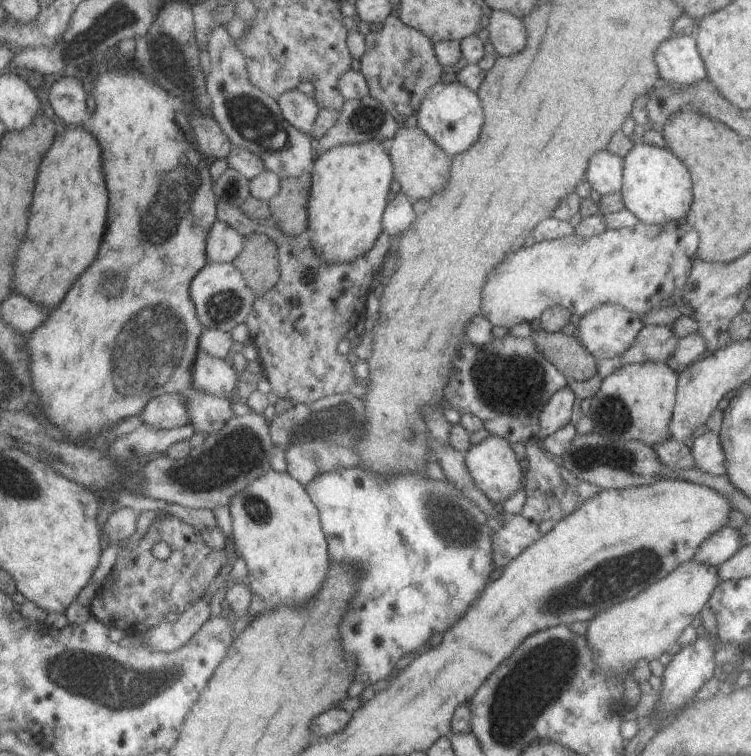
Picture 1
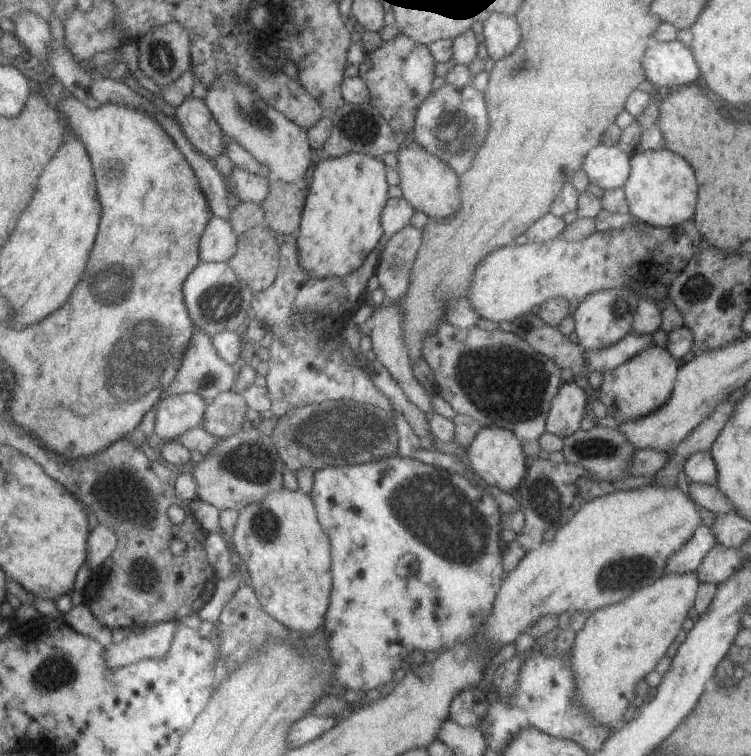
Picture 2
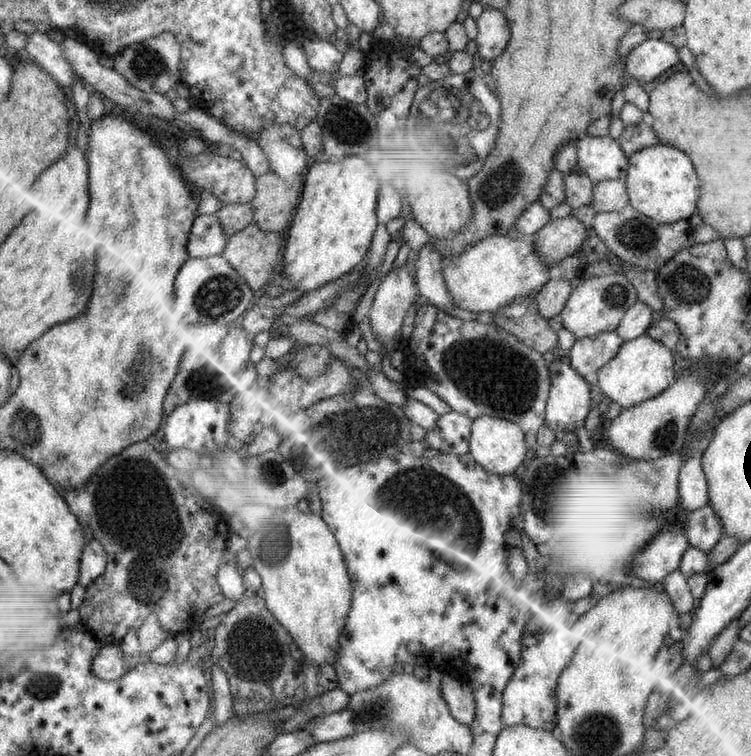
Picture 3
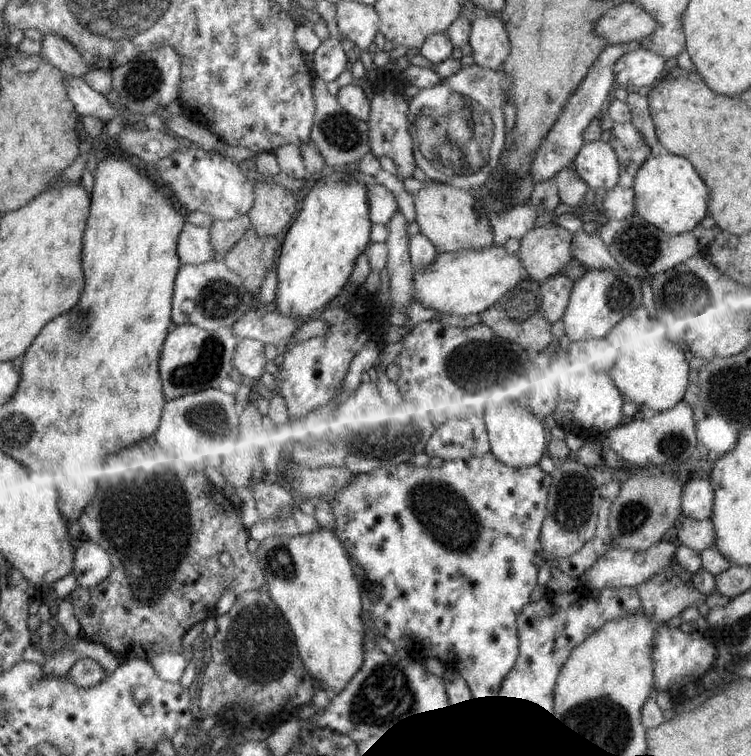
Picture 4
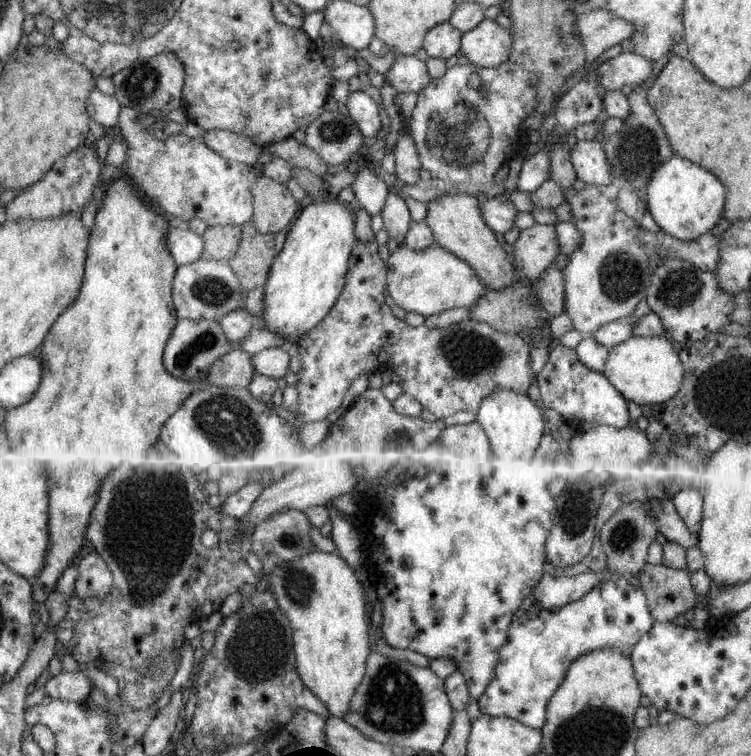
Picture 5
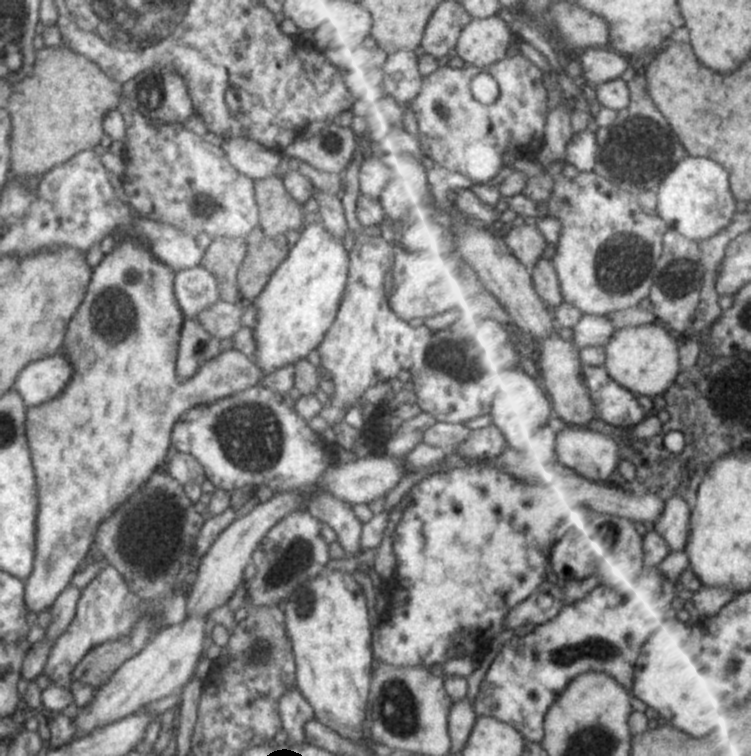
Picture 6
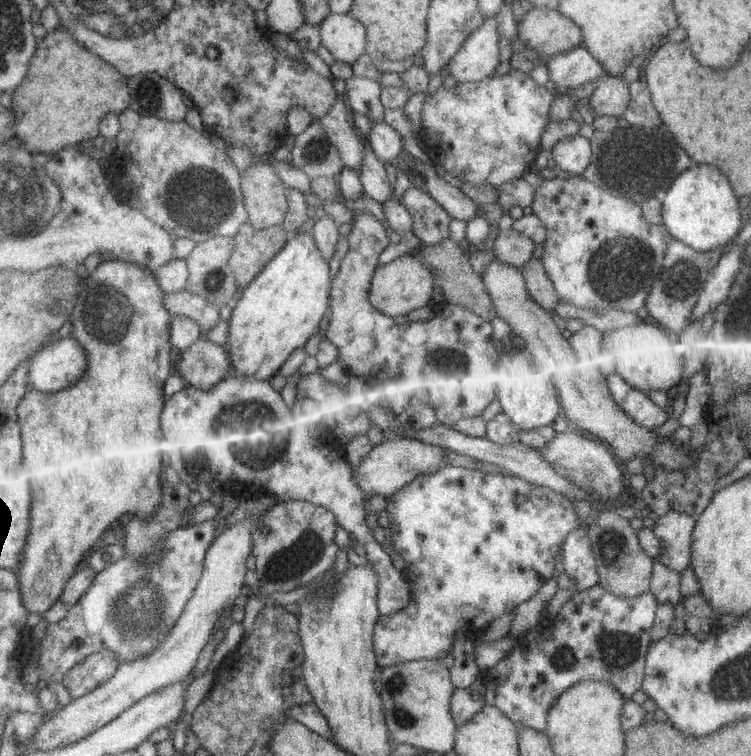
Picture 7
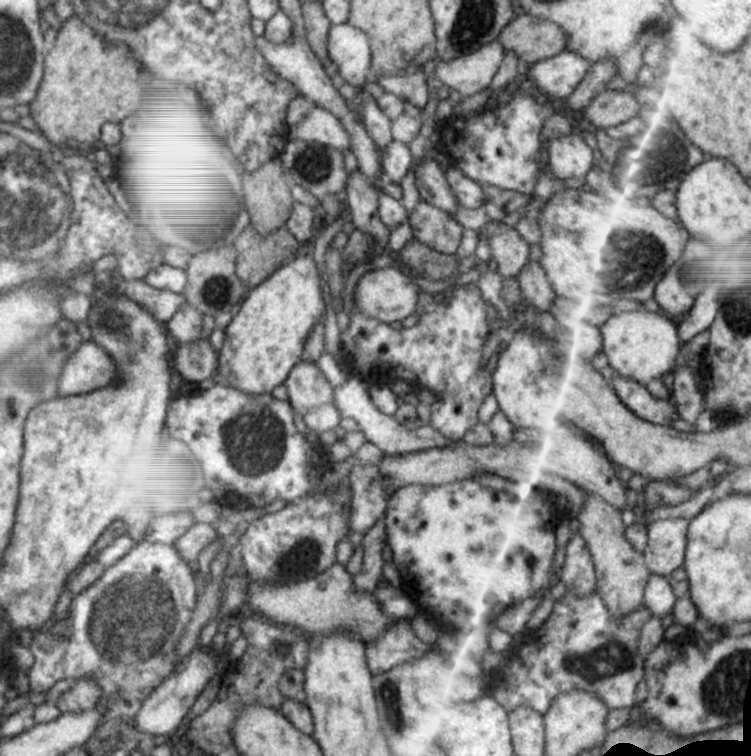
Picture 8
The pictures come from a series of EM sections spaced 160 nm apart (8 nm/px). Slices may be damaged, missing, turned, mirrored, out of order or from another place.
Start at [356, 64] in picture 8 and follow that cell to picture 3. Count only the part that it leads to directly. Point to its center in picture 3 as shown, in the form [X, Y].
[363, 12]

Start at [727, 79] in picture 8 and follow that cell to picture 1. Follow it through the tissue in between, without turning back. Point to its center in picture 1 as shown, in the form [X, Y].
[739, 182]

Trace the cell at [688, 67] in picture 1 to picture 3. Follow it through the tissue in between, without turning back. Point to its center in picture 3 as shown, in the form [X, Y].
[653, 57]

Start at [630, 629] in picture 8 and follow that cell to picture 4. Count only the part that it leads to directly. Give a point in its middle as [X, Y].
[548, 629]

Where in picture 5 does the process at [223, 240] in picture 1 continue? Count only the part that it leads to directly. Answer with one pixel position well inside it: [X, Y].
[185, 246]

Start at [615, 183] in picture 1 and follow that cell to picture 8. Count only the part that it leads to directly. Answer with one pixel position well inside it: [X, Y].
[570, 158]

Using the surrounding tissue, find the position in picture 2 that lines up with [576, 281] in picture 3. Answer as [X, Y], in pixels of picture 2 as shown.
[581, 285]

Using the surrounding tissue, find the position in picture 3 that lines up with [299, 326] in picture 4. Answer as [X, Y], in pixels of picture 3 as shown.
[300, 320]

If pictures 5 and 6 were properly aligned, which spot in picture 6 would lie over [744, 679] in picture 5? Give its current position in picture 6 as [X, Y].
[737, 674]

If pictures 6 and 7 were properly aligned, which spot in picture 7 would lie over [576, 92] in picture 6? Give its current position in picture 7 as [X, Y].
[574, 99]

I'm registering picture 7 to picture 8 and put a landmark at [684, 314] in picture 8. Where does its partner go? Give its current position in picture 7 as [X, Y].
[677, 322]

